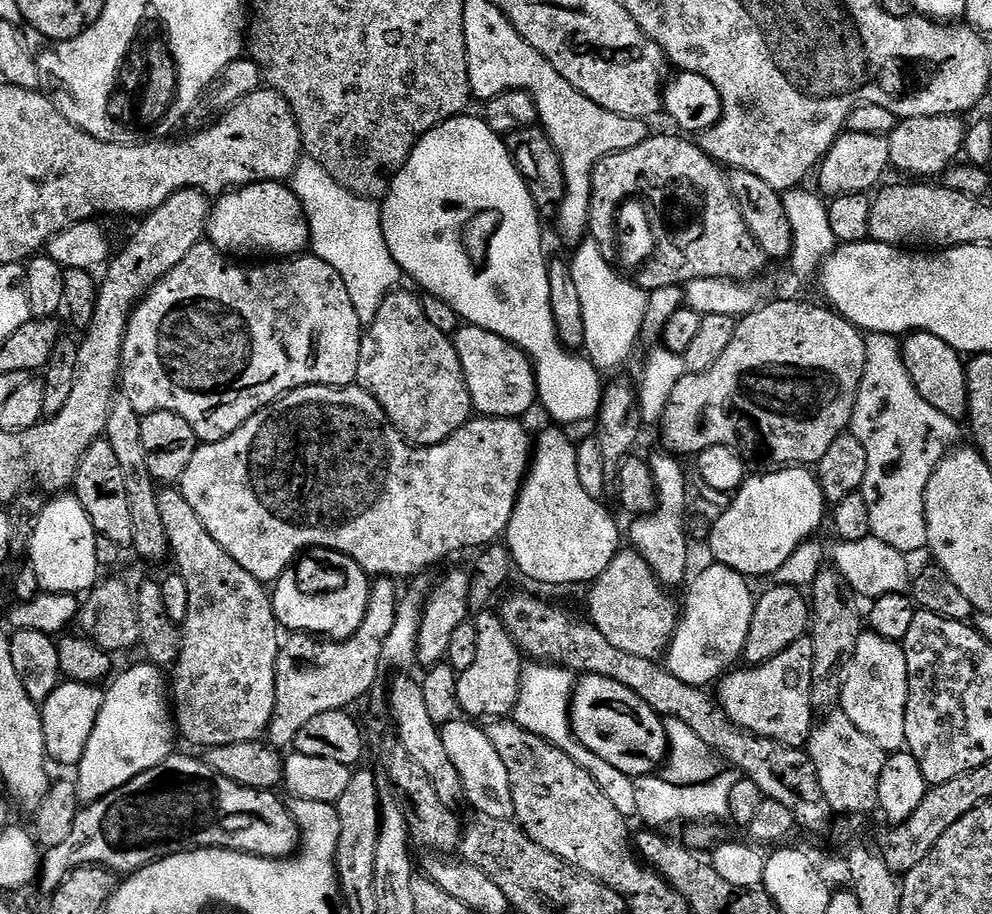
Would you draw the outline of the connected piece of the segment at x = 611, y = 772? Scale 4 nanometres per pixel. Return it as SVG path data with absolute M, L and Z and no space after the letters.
M532 662L529 665L529 668L527 665L520 674L520 693L514 713L516 724L522 726L530 734L538 734L538 738L542 738L553 744L558 750L562 750L562 754L566 754L582 770L586 770L586 774L590 774L590 778L594 778L594 782L602 790L602 794L606 794L606 798L610 798L610 802L614 802L614 810L618 810L625 818L635 817L637 803L634 799L633 777L622 774L622 770L614 770L614 766L610 766L610 762L602 762L602 758L598 758L598 754L586 750L586 746L582 746L575 734L572 733L570 713L574 687L573 673L556 664Z

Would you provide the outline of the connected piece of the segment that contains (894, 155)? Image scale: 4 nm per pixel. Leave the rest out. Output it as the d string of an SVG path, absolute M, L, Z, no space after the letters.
M959 115L955 116L923 116L922 118L910 118L900 120L892 133L888 136L890 146L891 167L905 172L908 178L940 178L949 168L953 167L961 159L964 146L964 133L966 124Z

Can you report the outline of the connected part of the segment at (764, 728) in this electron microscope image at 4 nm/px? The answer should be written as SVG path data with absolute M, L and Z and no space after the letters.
M808 638L799 640L764 664L740 666L723 675L718 681L720 706L725 710L760 708L753 714L751 724L759 735L769 736L791 748L804 748L814 727L814 709L810 700L813 669L812 641Z

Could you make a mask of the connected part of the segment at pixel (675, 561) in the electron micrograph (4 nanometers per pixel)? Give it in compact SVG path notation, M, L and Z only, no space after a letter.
M671 454L651 457L652 481L656 484L655 507L626 528L626 540L650 566L656 579L665 586L685 583L688 572L688 536L684 533L684 499L688 496L688 480L679 459Z

